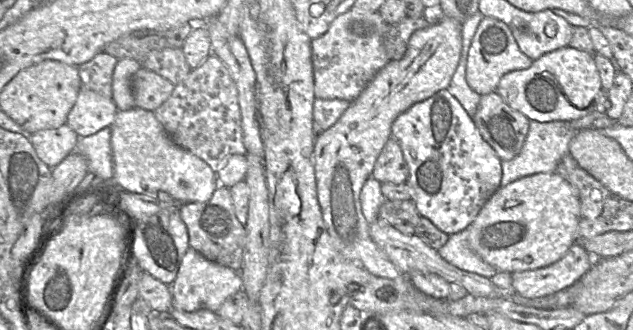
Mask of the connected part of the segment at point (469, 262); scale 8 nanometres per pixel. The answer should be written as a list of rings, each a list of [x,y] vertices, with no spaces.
[[[468,228],[450,235],[446,244],[437,251],[444,260],[460,270],[489,279],[498,272],[471,249],[468,243]]]

